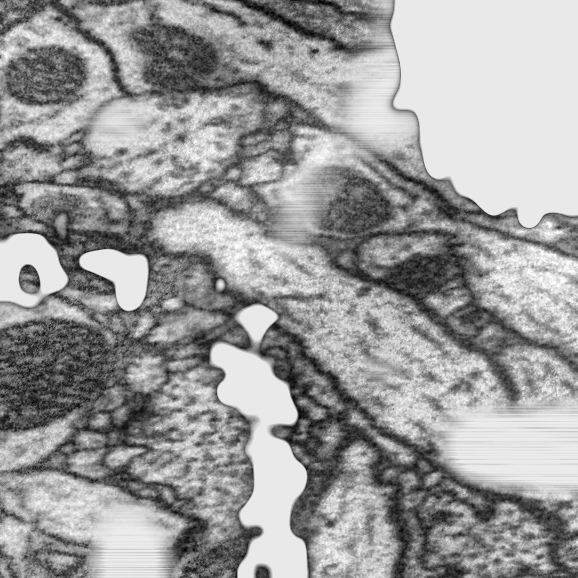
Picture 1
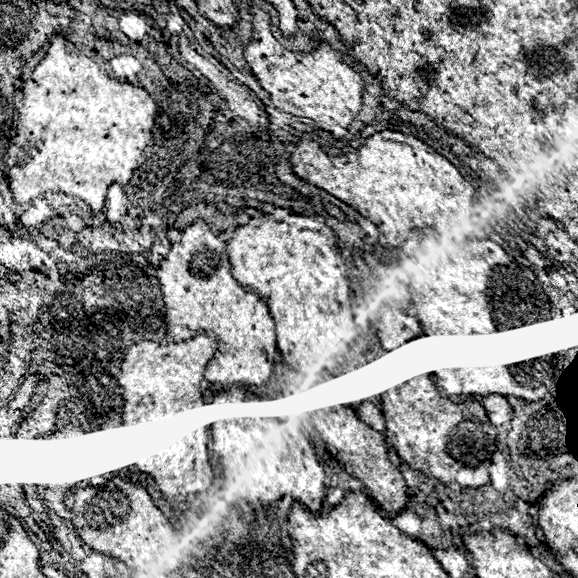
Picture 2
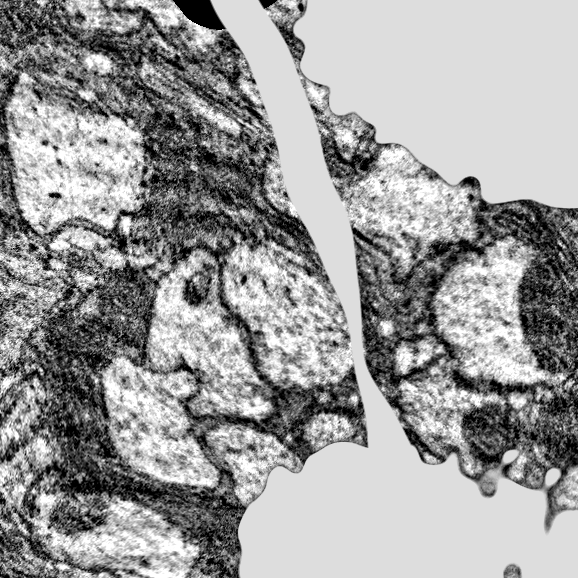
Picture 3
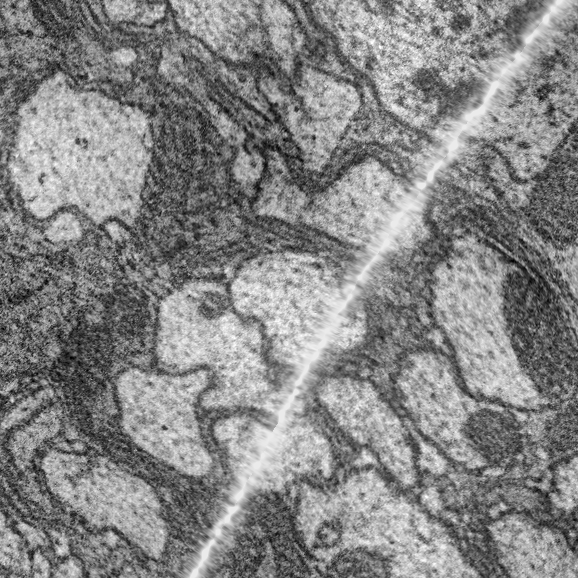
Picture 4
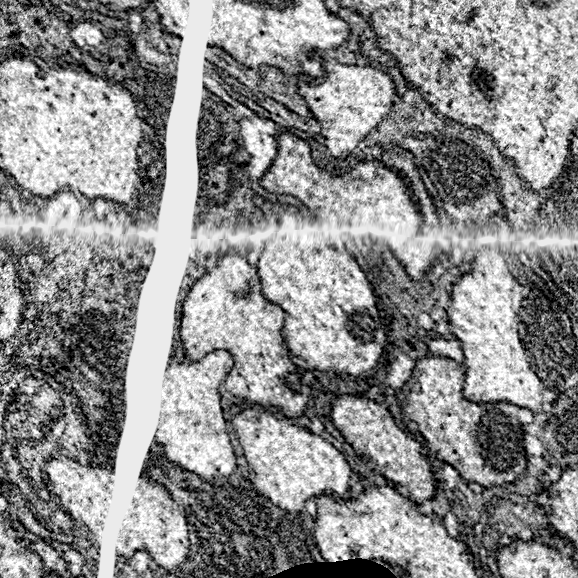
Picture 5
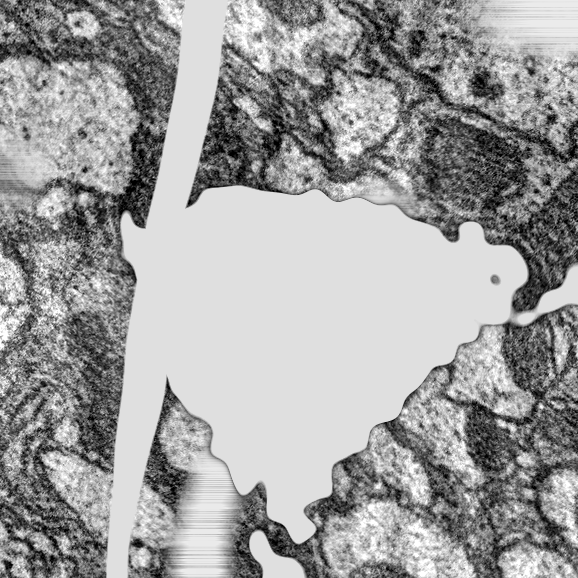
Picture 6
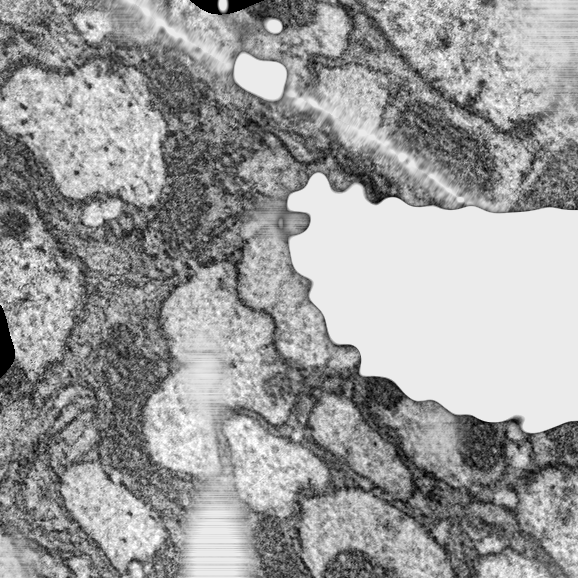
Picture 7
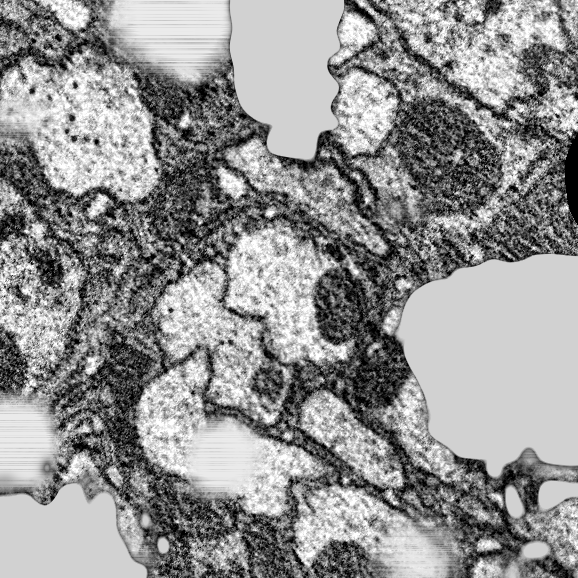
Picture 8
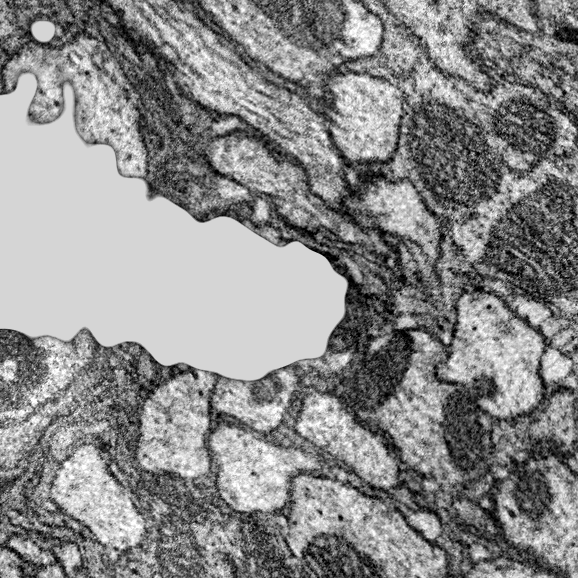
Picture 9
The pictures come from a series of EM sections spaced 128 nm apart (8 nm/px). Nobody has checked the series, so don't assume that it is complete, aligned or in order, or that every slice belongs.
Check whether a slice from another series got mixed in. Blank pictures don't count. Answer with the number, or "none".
1

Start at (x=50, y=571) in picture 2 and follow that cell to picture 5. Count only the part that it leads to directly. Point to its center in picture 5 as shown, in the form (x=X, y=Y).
(x=47, y=555)

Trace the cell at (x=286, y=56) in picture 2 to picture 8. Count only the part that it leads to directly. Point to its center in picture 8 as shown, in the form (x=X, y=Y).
(x=364, y=107)

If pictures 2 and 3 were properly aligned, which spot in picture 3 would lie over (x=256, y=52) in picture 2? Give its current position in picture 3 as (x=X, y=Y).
(x=229, y=73)

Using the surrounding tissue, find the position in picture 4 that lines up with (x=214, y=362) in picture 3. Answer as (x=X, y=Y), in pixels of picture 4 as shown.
(x=232, y=358)

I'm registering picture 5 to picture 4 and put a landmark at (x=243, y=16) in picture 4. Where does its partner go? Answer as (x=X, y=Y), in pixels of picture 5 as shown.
(x=259, y=13)

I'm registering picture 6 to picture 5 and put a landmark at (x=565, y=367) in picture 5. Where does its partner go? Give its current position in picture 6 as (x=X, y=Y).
(x=541, y=373)

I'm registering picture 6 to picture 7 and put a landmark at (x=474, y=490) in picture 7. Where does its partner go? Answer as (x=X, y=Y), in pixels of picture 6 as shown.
(x=491, y=488)

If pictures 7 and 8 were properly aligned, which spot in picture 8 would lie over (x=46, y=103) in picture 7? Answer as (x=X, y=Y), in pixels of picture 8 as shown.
(x=39, y=99)

